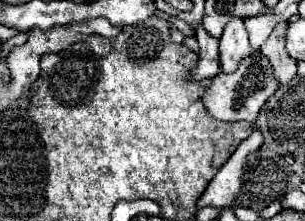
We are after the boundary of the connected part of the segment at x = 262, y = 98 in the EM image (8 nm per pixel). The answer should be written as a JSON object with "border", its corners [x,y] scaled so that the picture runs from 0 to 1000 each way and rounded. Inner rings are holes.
{"border":[[[826,240],[820,258],[793,267],[780,312],[754,339],[715,330],[689,394],[669,421],[669,475],[675,493],[721,548],[813,548],[833,557],[846,529],[846,502],[879,457],[879,439],[898,430],[911,403],[911,367],[898,367],[898,312],[885,312],[885,276],[872,258],[852,258],[852,240]]]}

